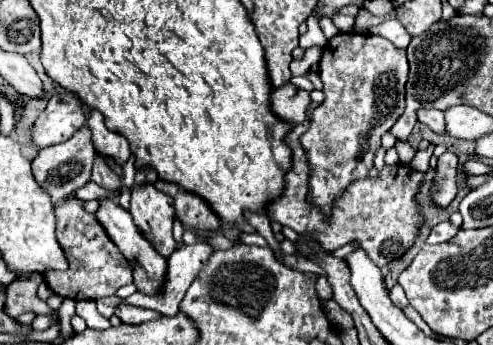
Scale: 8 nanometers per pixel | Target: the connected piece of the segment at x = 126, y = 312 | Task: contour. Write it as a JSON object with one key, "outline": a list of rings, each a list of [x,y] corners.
{"outline":[[[120,302],[114,310],[114,314],[122,320],[122,324],[142,324],[142,322],[148,322],[148,320],[156,320],[156,318],[162,318],[158,312],[154,310],[144,310],[144,308],[136,308],[136,306],[130,306],[130,304],[124,304]]]}

